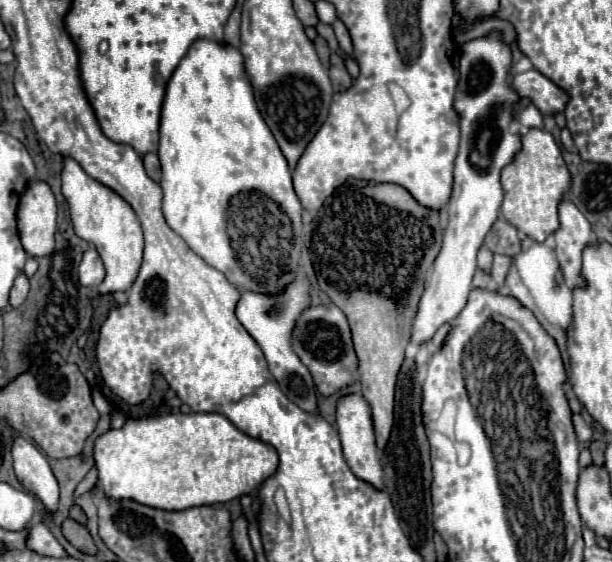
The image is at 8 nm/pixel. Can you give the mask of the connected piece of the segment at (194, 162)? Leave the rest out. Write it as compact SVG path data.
M209 39L191 45L189 55L181 59L167 81L157 155L161 161L163 215L169 227L181 235L197 255L225 273L227 279L241 289L275 293L283 291L283 287L297 277L303 207L293 191L287 161L259 115L243 55L237 47Z

